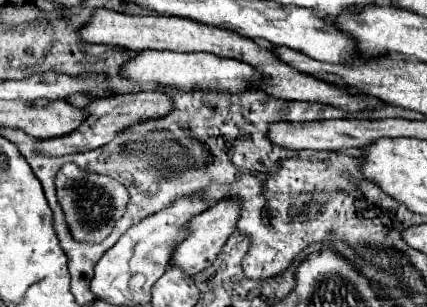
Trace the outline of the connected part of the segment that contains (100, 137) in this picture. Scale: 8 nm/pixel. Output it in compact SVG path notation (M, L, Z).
M144 91L144 93L136 93L136 95L118 95L112 99L98 99L98 101L92 101L92 105L88 103L86 111L90 113L90 117L74 133L56 137L56 139L48 139L48 141L38 141L36 147L44 155L70 155L70 153L78 153L78 151L92 151L92 149L108 145L116 137L116 133L124 131L126 127L144 123L150 119L166 117L172 109L174 109L174 103L166 91Z

